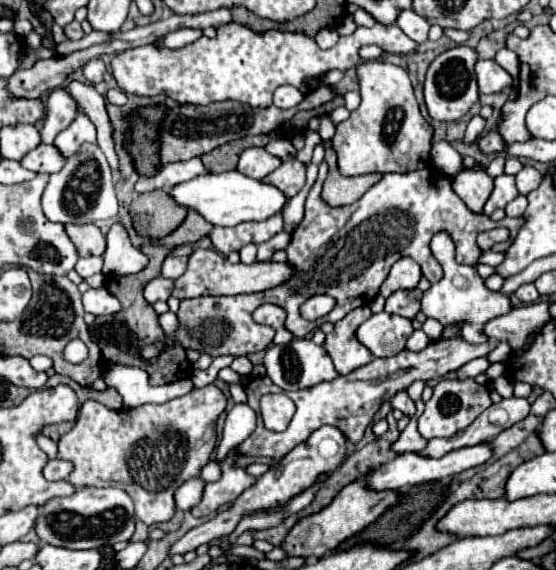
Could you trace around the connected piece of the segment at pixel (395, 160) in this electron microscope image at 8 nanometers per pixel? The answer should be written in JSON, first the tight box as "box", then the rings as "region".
{"box":[332,61,432,175],"region":[[[368,61],[358,65],[362,103],[346,121],[336,125],[332,147],[338,155],[342,175],[364,173],[404,173],[430,165],[432,125],[422,117],[406,69],[386,63]]]}

